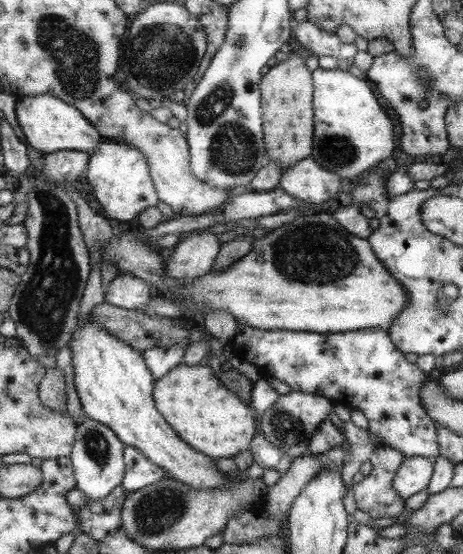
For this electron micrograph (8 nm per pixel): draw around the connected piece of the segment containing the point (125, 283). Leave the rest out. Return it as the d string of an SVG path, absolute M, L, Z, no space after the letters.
M118 275L104 287L105 302L123 309L143 309L152 298L149 283L133 275Z

